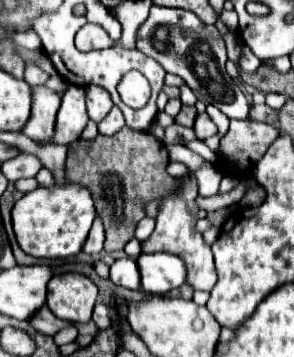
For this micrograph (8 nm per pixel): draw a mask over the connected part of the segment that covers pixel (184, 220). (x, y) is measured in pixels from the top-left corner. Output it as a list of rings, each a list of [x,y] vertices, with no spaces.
[[[187,173],[181,179],[183,181],[181,181],[179,189],[163,195],[159,199],[159,213],[155,217],[157,225],[155,225],[155,231],[151,233],[151,237],[141,243],[141,253],[167,251],[167,253],[179,255],[187,263],[187,283],[191,283],[195,289],[211,291],[217,281],[217,273],[215,273],[215,265],[213,265],[211,245],[203,239],[201,233],[197,233],[197,219],[199,219],[197,217],[199,207],[195,203],[195,199],[199,195],[197,193],[197,179],[193,173]]]

